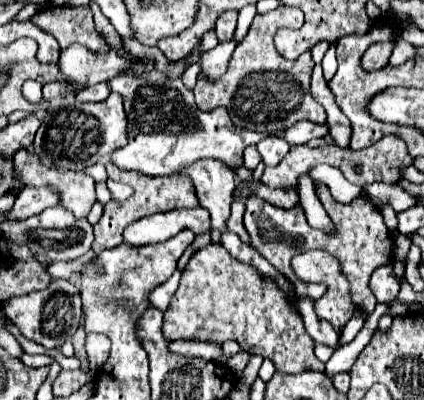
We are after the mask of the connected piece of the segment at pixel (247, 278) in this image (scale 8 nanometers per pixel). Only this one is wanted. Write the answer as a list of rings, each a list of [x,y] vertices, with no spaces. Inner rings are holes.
[[[209,244],[197,250],[187,262],[179,290],[171,300],[171,308],[165,312],[163,332],[171,340],[197,338],[219,344],[237,340],[241,350],[271,358],[275,368],[285,374],[325,370],[325,364],[313,354],[313,342],[303,328],[301,314],[291,308],[283,292],[275,284],[267,284],[253,268],[231,258],[221,244]]]

